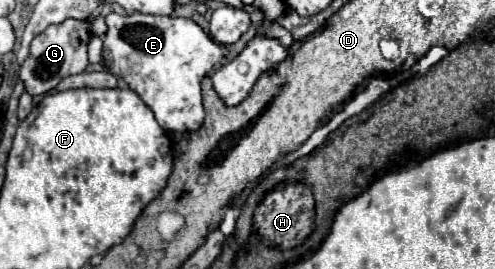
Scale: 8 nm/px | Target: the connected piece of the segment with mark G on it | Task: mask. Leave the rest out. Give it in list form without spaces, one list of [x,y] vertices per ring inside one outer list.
[[[69,19],[59,25],[47,27],[41,35],[31,41],[29,57],[19,69],[19,79],[25,85],[29,95],[43,95],[57,87],[57,83],[69,75],[83,73],[89,65],[87,61],[87,41],[89,41],[89,21],[75,21]]]

